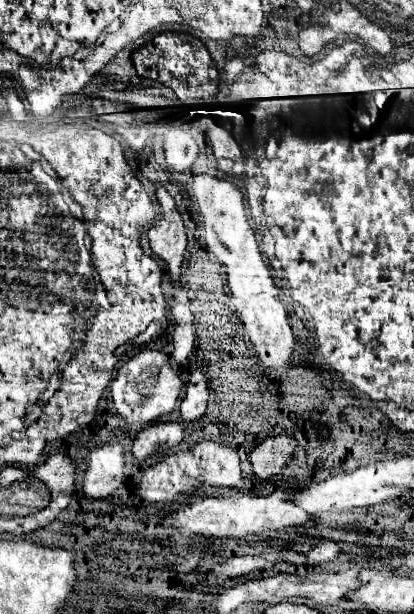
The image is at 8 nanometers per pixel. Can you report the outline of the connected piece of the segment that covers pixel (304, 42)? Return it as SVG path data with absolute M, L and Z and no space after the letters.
M305 28L299 32L299 46L303 50L305 56L315 56L325 48L325 40L321 38L321 34L315 28Z

